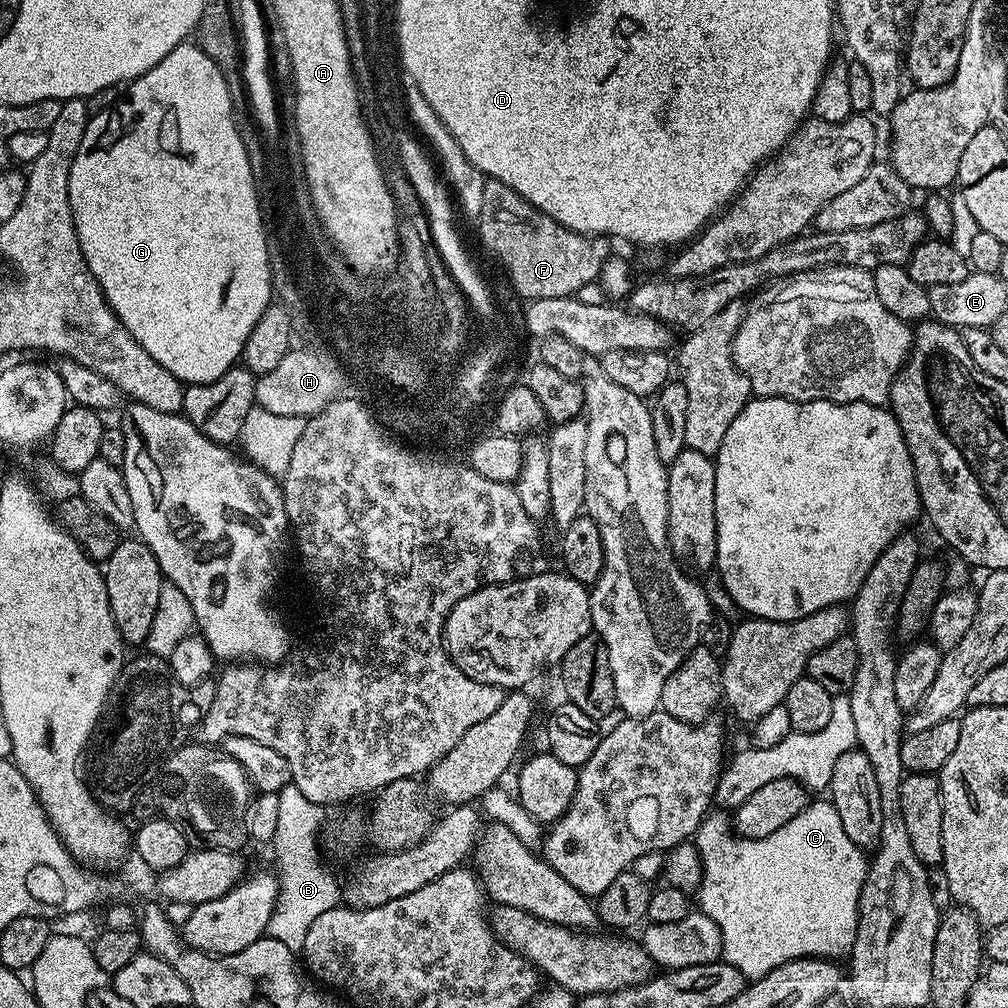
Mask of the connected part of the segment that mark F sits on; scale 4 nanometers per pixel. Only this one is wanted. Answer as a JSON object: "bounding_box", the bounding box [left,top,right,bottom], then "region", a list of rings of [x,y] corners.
{"bounding_box":[478,180,610,302],"region":[[[497,180],[484,181],[478,223],[481,242],[500,259],[513,290],[524,302],[575,297],[587,284],[595,285],[599,281],[602,266],[610,256],[604,245],[607,243],[593,242],[581,232],[562,226]]]}

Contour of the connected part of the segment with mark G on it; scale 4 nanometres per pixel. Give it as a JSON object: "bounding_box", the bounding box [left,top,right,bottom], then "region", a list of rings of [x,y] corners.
{"bounding_box":[68,42,271,385],"region":[[[185,42],[178,45],[174,50],[170,50],[170,54],[166,54],[166,58],[162,58],[162,62],[158,62],[158,66],[154,66],[149,72],[139,76],[137,80],[131,81],[131,83],[127,85],[126,91],[128,91],[128,93],[126,93],[125,96],[123,93],[112,107],[95,113],[95,115],[89,119],[88,125],[86,126],[86,134],[82,134],[82,146],[78,146],[78,154],[74,154],[74,162],[70,166],[68,201],[70,202],[70,210],[74,218],[74,230],[78,234],[78,246],[82,248],[82,254],[86,258],[86,266],[90,270],[90,274],[94,274],[94,278],[102,290],[102,294],[106,298],[106,302],[112,307],[114,314],[118,317],[126,331],[139,342],[142,346],[142,350],[146,350],[146,354],[150,354],[150,358],[154,358],[154,362],[158,362],[158,366],[170,370],[170,374],[174,374],[174,378],[178,378],[185,385],[209,384],[218,378],[222,378],[222,374],[229,372],[237,361],[243,357],[246,338],[250,338],[250,330],[254,330],[254,326],[258,326],[258,318],[262,318],[262,314],[268,309],[271,302],[271,264],[264,264],[264,261],[267,260],[264,254],[268,251],[270,240],[258,238],[258,222],[252,219],[250,184],[253,181],[246,148],[244,148],[239,134],[236,133],[234,114],[231,110],[231,102],[228,100],[226,78],[222,78],[222,70],[218,70],[218,66],[195,43]]]}

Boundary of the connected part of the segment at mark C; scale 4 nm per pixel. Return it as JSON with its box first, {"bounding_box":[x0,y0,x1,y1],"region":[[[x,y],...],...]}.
{"bounding_box":[694,799,870,981],"region":[[[813,799],[798,818],[774,830],[774,834],[757,840],[745,840],[735,835],[729,824],[729,813],[719,811],[713,811],[703,820],[694,843],[704,867],[698,889],[698,908],[713,920],[722,934],[723,963],[734,966],[749,981],[754,981],[803,956],[847,957],[854,946],[860,921],[860,895],[868,877],[870,860],[865,849],[850,842],[831,799]]]}

